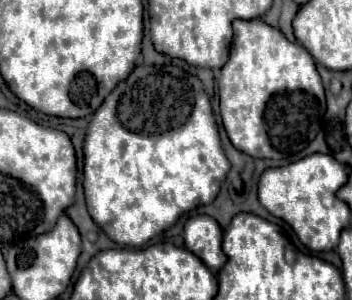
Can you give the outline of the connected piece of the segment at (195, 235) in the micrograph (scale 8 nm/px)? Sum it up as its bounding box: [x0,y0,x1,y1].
[185,214,227,272]

